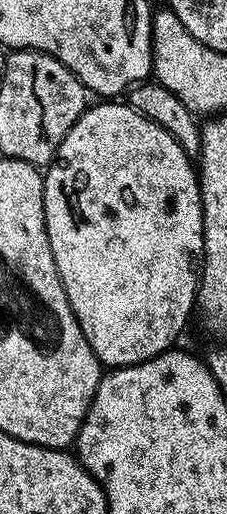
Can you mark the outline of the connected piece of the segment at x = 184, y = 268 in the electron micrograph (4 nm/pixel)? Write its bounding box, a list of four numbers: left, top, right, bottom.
[43,99,203,367]

